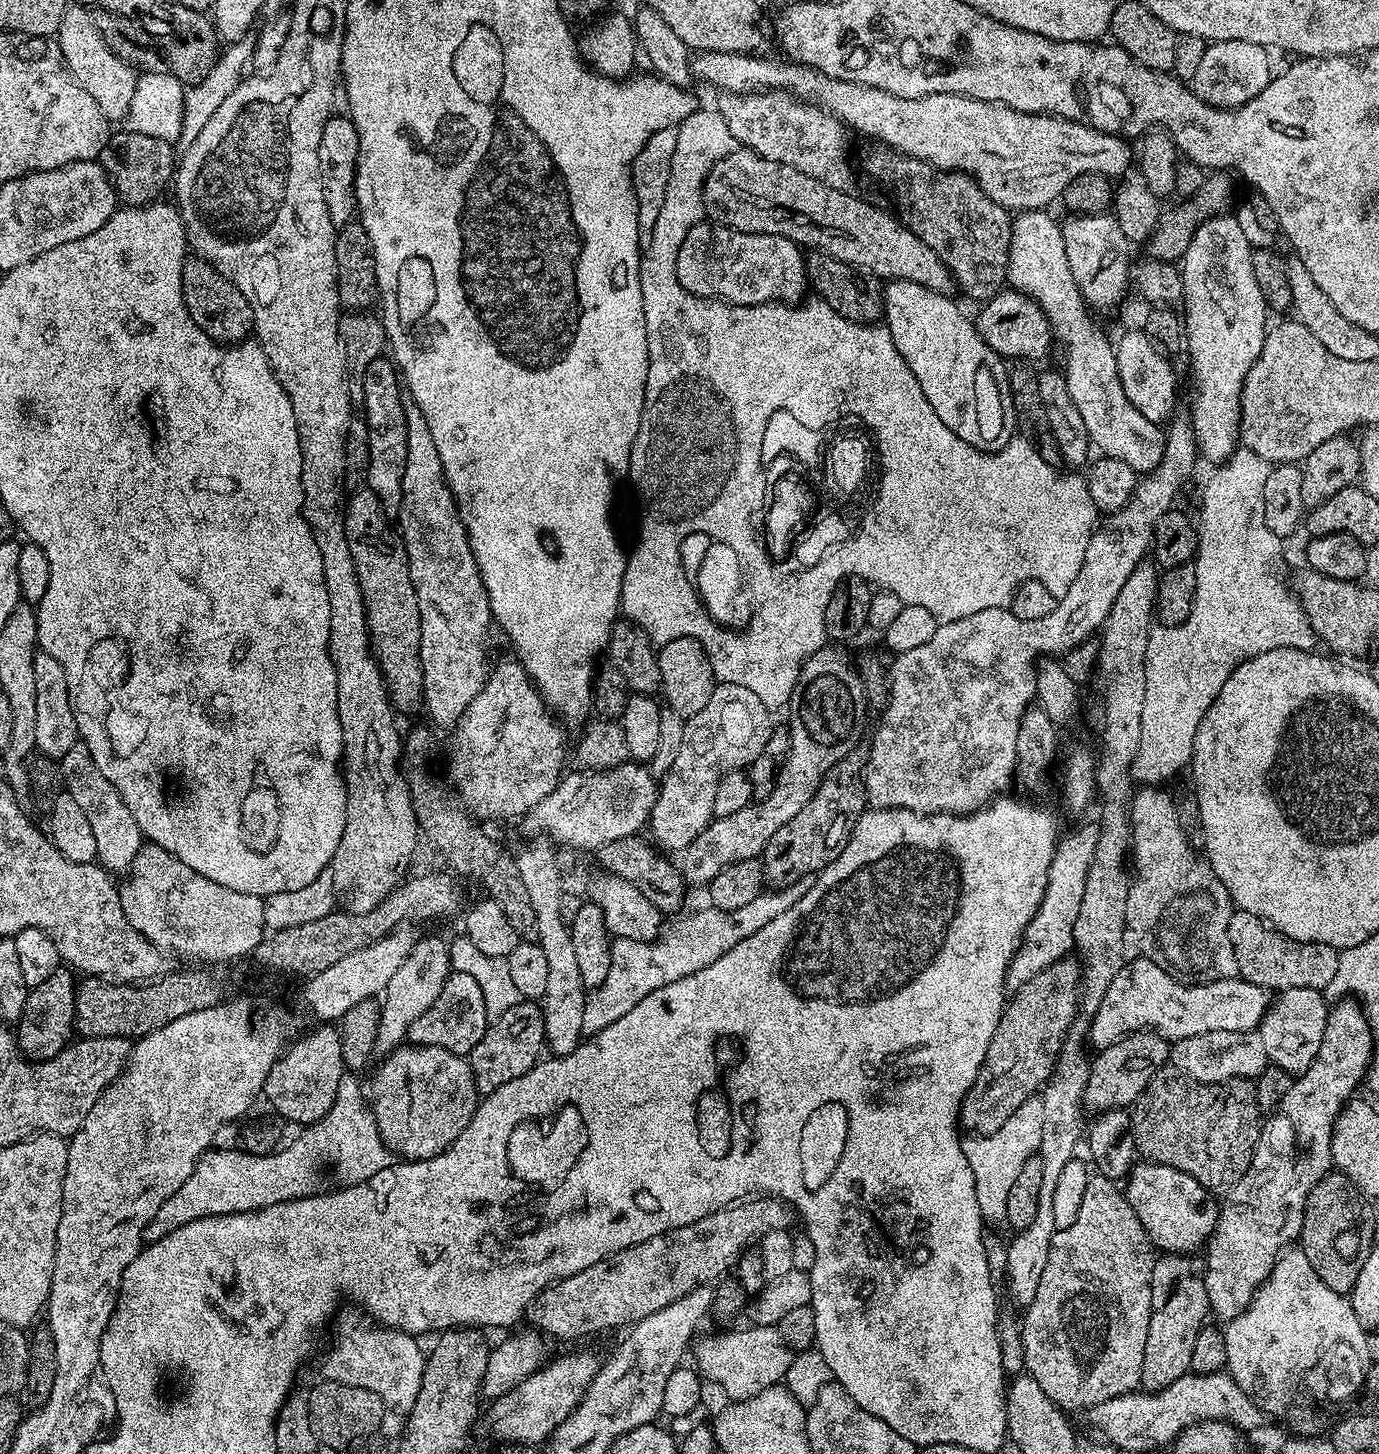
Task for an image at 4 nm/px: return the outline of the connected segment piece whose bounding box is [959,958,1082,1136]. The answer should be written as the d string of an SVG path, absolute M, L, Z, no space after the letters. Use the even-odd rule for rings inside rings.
M1061 959L1046 966L1041 973L1034 975L1034 978L1030 978L1025 985L1011 993L1010 999L1005 1003L1004 1013L1000 1016L998 1030L994 1030L994 1038L990 1038L990 1046L986 1046L986 1058L978 1070L978 1078L974 1078L972 1088L960 1103L961 1129L977 1136L992 1136L996 1132L1004 1132L1008 1119L1047 1084L1056 1071L1056 1059L1060 1056L1070 1026L1076 1020L1082 995L1081 975L1082 965L1079 959Z

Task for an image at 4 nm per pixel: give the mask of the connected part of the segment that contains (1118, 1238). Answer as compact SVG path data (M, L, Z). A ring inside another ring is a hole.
M1099 1174L1089 1175L1088 1185L1086 1186L1086 1192L1082 1197L1081 1208L1078 1210L1077 1218L1074 1219L1072 1226L1067 1226L1065 1229L1057 1229L1052 1236L1050 1242L1050 1254L1046 1258L1046 1270L1042 1270L1042 1278L1038 1282L1038 1294L1034 1294L1034 1302L1030 1302L1026 1305L1026 1311L1028 1312L1022 1319L1022 1327L1020 1329L1020 1337L1022 1338L1022 1346L1024 1347L1024 1367L1027 1375L1034 1378L1034 1382L1038 1382L1038 1386L1042 1386L1042 1390L1046 1390L1046 1394L1050 1394L1050 1398L1055 1402L1058 1407L1071 1410L1071 1408L1081 1408L1081 1410L1087 1410L1093 1408L1096 1404L1106 1402L1110 1398L1118 1398L1122 1394L1127 1392L1135 1392L1140 1388L1140 1379L1142 1378L1142 1354L1146 1354L1146 1330L1150 1330L1150 1310L1152 1309L1152 1266L1154 1263L1154 1245L1149 1240L1146 1230L1142 1226L1142 1222L1138 1222L1138 1214L1134 1214L1134 1210L1130 1206L1127 1195L1122 1191L1121 1185L1115 1180L1107 1180L1105 1176Z

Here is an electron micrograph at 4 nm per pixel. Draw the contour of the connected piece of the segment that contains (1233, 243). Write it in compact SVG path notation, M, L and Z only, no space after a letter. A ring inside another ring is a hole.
M1235 215L1218 216L1206 221L1191 233L1189 246L1180 259L1183 282L1182 310L1184 313L1186 353L1190 356L1194 396L1190 419L1195 432L1199 455L1213 464L1221 464L1233 455L1239 445L1241 392L1246 375L1258 360L1268 329L1270 310L1254 275L1253 246L1239 226Z

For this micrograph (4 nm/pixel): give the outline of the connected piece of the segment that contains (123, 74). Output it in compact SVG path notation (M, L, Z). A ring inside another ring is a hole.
M70 6L66 14L62 14L58 39L64 64L78 86L98 102L98 110L102 110L109 122L123 121L131 110L138 73L115 56L106 42L102 42L102 34L98 34L98 26L94 26L91 11L83 6Z

